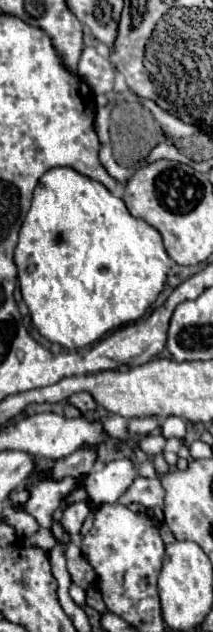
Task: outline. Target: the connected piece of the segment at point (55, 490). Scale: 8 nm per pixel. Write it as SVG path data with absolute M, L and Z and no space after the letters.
M36 459L36 467L24 485L30 497L22 505L22 509L30 513L40 523L40 527L52 525L52 513L58 509L60 501L66 499L78 487L78 479L74 477L54 479L52 467L54 461L46 461L46 465L40 467Z

